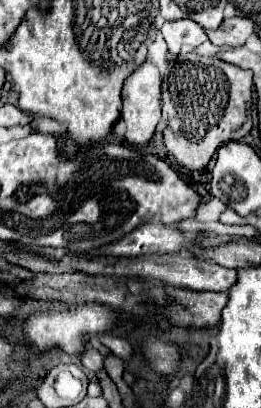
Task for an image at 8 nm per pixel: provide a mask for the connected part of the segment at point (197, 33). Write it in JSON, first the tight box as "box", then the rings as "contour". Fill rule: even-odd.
{"box":[161,20,207,54],"contour":[[[175,20],[175,22],[163,22],[161,34],[169,46],[169,52],[179,54],[183,46],[199,46],[207,40],[205,30],[191,20]]]}

